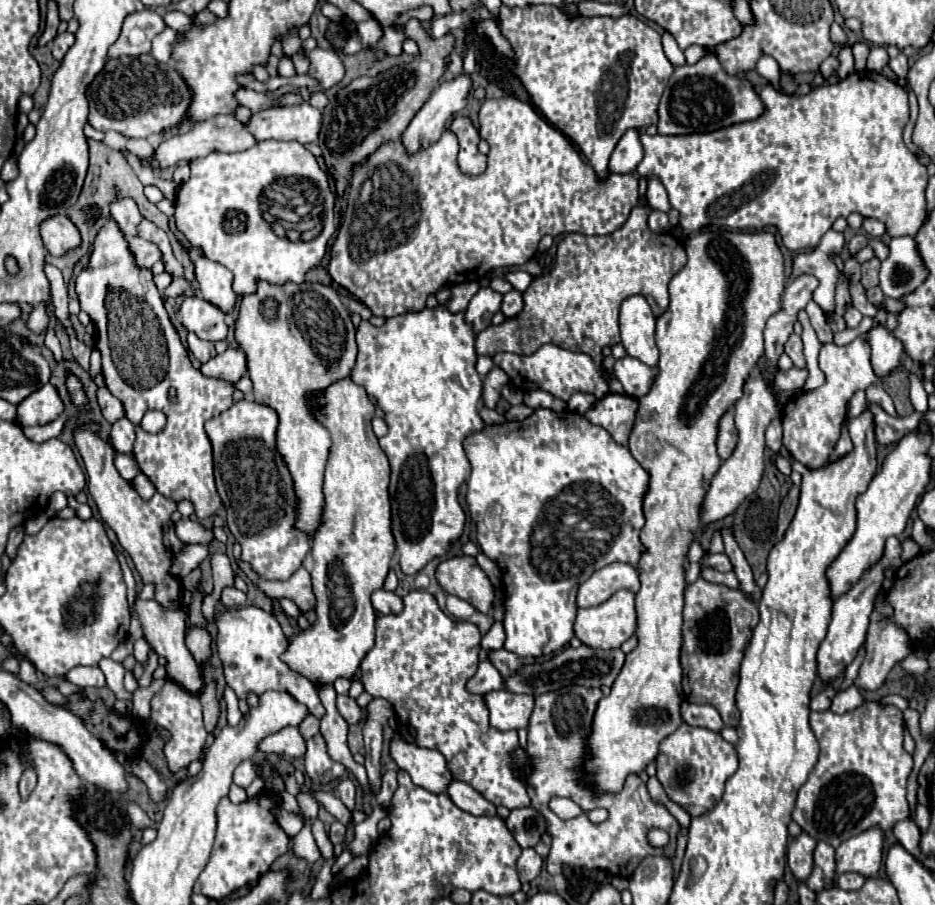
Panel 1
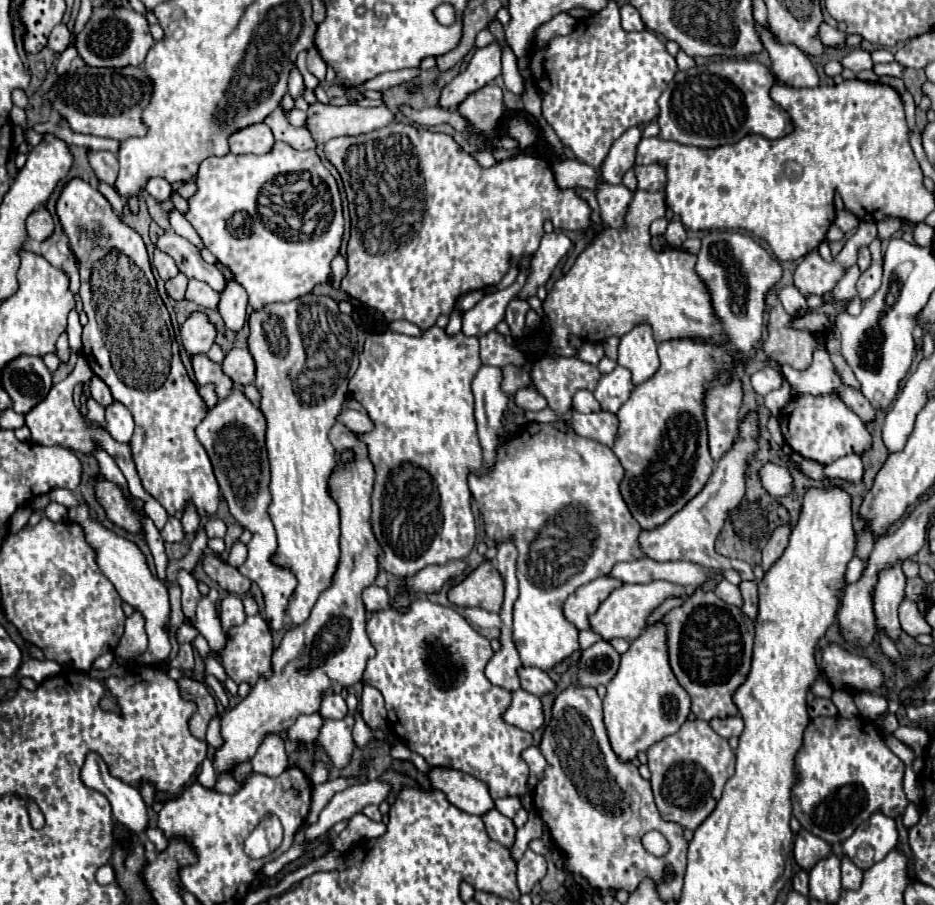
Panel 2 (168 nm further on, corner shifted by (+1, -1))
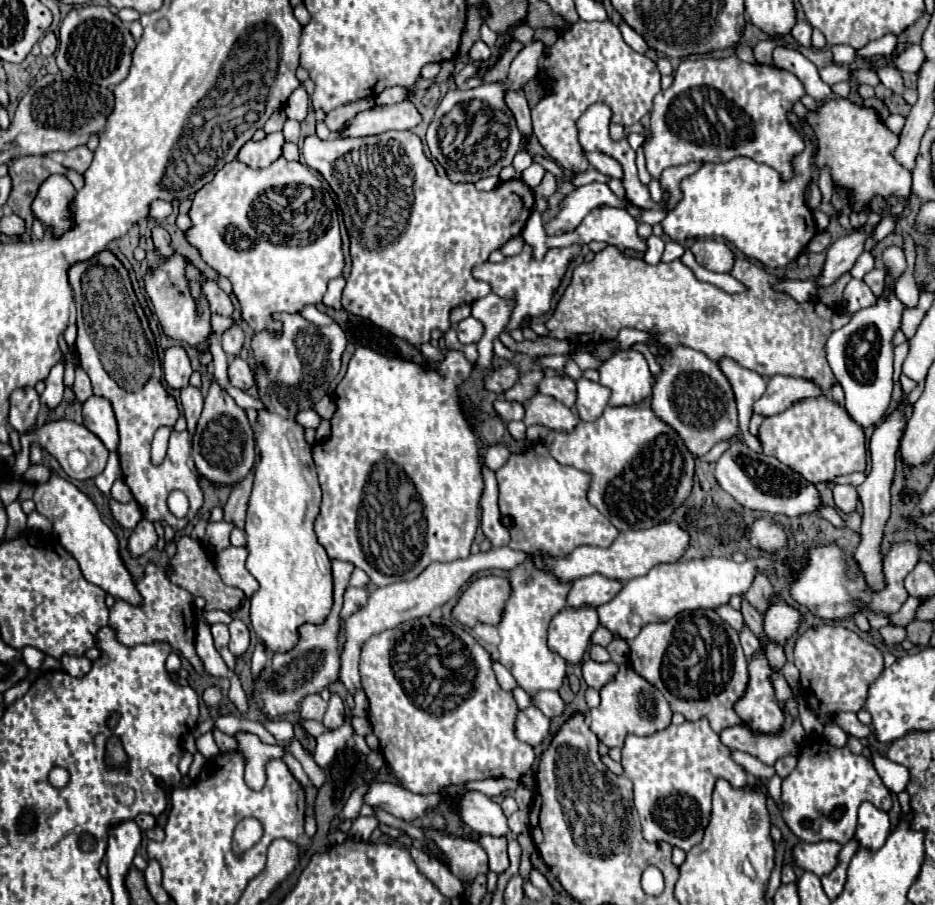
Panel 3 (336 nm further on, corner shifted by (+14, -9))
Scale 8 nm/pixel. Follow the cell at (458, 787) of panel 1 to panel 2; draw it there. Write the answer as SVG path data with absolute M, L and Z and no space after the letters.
M491 808L491 810L485 812L481 818L483 818L483 824L485 824L485 828L487 828L487 834L489 834L493 840L501 842L501 844L507 846L507 848L513 846L513 842L515 842L515 826L513 826L513 822L511 822L507 816L503 816L503 814L497 812L495 808Z

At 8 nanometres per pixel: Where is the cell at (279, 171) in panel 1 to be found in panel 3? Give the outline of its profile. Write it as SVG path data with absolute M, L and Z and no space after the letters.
M280 158L268 168L260 170L252 170L238 160L226 164L220 172L216 172L210 184L196 192L190 218L192 228L186 232L188 242L200 250L208 266L232 282L234 296L242 306L242 316L254 328L254 332L266 330L274 336L280 336L282 324L274 320L274 314L296 314L308 304L318 304L326 292L328 280L342 276L344 252L338 210L328 194L324 194L320 178L300 162Z

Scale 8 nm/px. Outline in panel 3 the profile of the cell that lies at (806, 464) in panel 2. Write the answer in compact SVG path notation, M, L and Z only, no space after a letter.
M859 472L852 473L846 476L838 476L831 481L830 488L833 489L834 486L838 484L850 484L856 487L860 485L865 479L866 479L866 474Z

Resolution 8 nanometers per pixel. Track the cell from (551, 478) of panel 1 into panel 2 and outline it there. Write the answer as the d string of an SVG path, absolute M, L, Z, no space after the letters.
M531 422L523 426L497 446L491 468L483 466L479 474L469 474L469 490L479 504L487 538L491 538L495 544L511 540L519 552L519 598L513 608L513 642L525 666L551 670L557 662L579 650L577 628L563 614L567 596L573 594L581 584L609 574L617 562L631 562L645 556L639 544L641 526L621 496L623 478L625 468L611 448L597 440L575 434L575 430L563 422Z

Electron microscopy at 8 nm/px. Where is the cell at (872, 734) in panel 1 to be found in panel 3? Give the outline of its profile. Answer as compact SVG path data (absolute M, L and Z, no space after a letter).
M806 738L796 770L782 780L780 812L784 822L802 842L836 840L846 844L856 830L858 806L868 800L876 808L888 812L892 798L882 784L870 760L852 754L848 748L836 748L826 738Z

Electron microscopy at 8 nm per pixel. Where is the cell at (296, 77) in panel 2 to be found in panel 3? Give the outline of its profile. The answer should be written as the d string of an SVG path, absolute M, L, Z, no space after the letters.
M284 109L274 111L263 127L266 135L281 131L286 119L287 116Z

